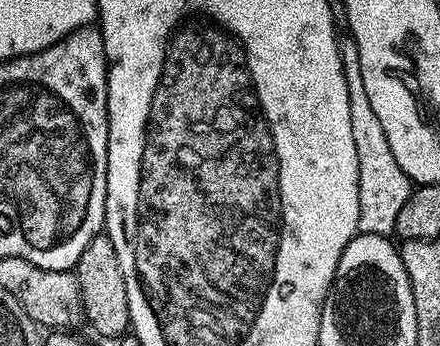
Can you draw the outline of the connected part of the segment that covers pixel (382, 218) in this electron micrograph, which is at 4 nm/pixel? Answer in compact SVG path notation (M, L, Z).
M351 35L339 36L338 52L344 77L348 81L348 117L352 117L352 141L356 141L358 158L358 188L360 189L360 217L358 230L370 235L389 236L394 231L400 209L406 207L412 194L412 180L400 167L392 153L392 145L368 99L368 89L364 89L364 73L360 73L360 53Z

